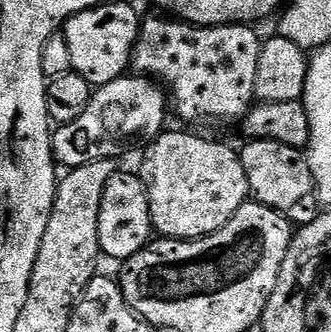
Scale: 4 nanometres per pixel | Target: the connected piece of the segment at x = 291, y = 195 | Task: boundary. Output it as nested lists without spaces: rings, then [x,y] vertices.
[[[271,138],[269,140],[251,140],[246,144],[248,146],[242,147],[239,159],[245,168],[245,176],[249,180],[249,188],[251,189],[250,197],[254,201],[280,212],[292,212],[291,210],[297,209],[307,197],[312,197],[315,189],[313,172],[309,168],[306,153],[300,147],[281,144]]]

